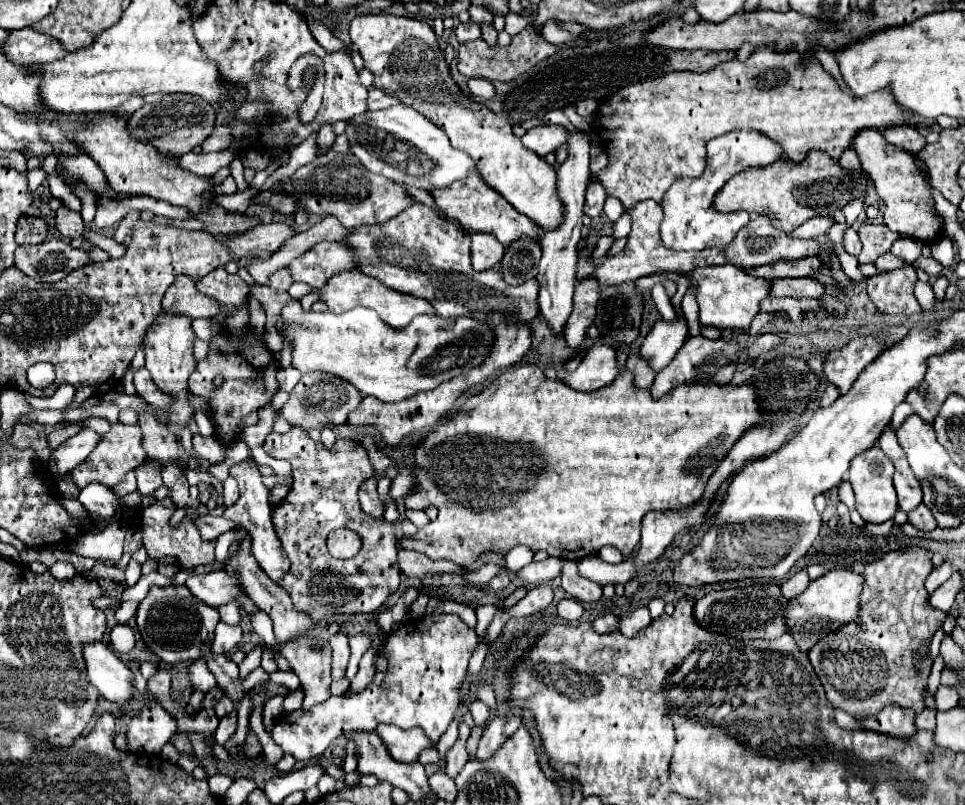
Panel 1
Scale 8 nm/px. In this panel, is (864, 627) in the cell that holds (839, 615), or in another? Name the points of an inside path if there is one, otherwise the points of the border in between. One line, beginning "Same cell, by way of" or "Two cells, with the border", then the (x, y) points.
Two cells, with the border (814, 646), (826, 635), (859, 619), (864, 583)

